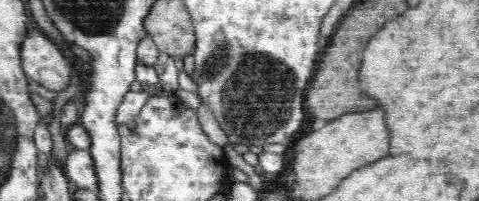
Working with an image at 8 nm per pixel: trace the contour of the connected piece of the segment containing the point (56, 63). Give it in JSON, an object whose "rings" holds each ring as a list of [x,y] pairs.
{"rings":[[[30,33],[22,43],[22,67],[28,79],[50,91],[62,91],[70,85],[68,57],[44,35]]]}

